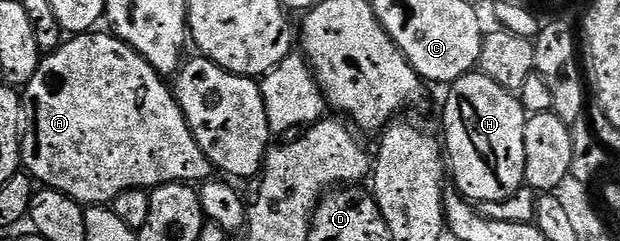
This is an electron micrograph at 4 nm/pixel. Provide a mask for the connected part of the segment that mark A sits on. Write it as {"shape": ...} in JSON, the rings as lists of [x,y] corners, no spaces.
{"shape":[[[89,32],[69,37],[61,41],[57,50],[45,53],[40,59],[34,76],[22,90],[22,137],[20,139],[20,156],[25,171],[41,187],[57,190],[66,196],[70,196],[75,202],[98,206],[111,204],[119,194],[127,190],[148,190],[158,186],[164,186],[167,182],[187,182],[189,184],[203,184],[213,177],[214,167],[202,152],[202,148],[194,140],[192,130],[188,127],[188,121],[180,110],[180,103],[176,101],[176,95],[170,89],[165,79],[152,65],[134,48],[130,48],[121,38],[111,32]]]}

